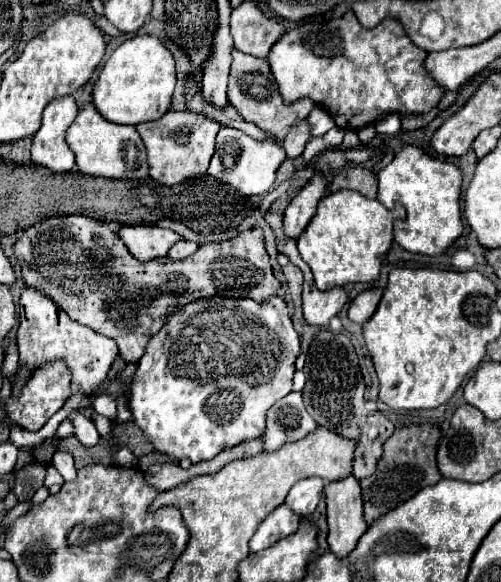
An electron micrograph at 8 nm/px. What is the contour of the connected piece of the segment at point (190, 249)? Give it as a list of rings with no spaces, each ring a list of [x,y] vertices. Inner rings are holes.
[[[179,240],[177,244],[173,244],[173,246],[171,246],[171,250],[169,250],[169,258],[171,258],[171,260],[183,260],[183,258],[191,256],[197,248],[199,248],[199,244],[197,244],[197,242]]]

